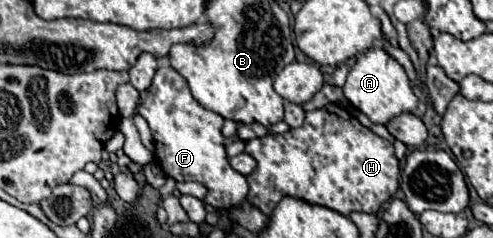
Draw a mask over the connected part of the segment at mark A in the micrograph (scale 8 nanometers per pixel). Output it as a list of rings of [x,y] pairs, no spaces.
[[[373,47],[357,57],[357,63],[349,71],[343,85],[343,93],[353,103],[353,107],[365,113],[375,125],[387,125],[389,119],[395,119],[401,113],[413,113],[419,103],[405,69],[381,47]]]

